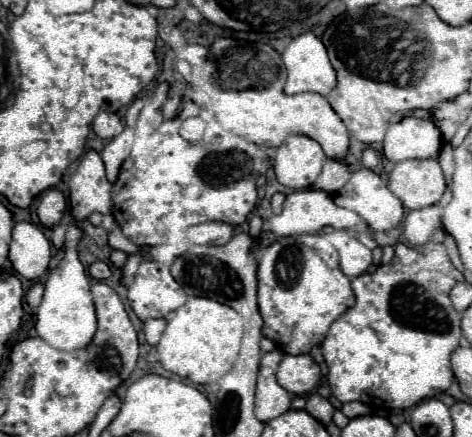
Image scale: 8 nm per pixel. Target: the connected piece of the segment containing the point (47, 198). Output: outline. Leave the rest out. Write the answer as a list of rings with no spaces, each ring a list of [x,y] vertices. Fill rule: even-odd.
[[[56,188],[46,190],[41,196],[39,206],[37,208],[37,216],[39,216],[39,224],[43,228],[53,228],[55,224],[59,224],[68,202],[65,196]]]

